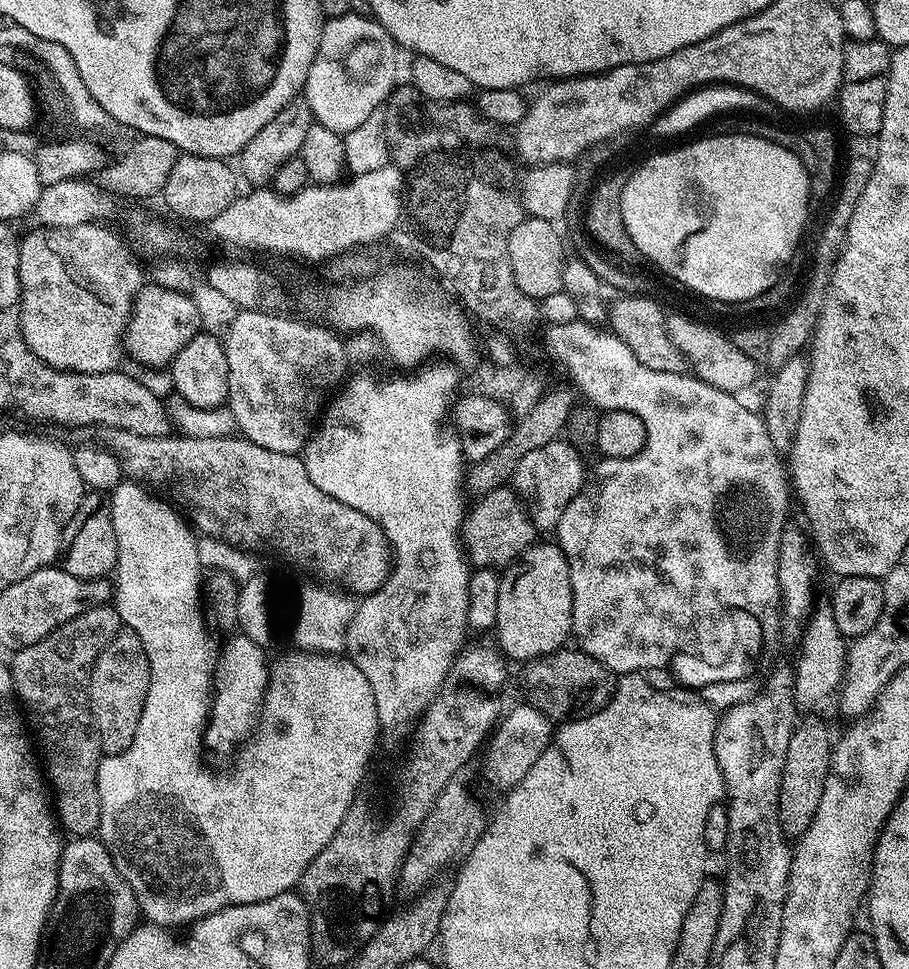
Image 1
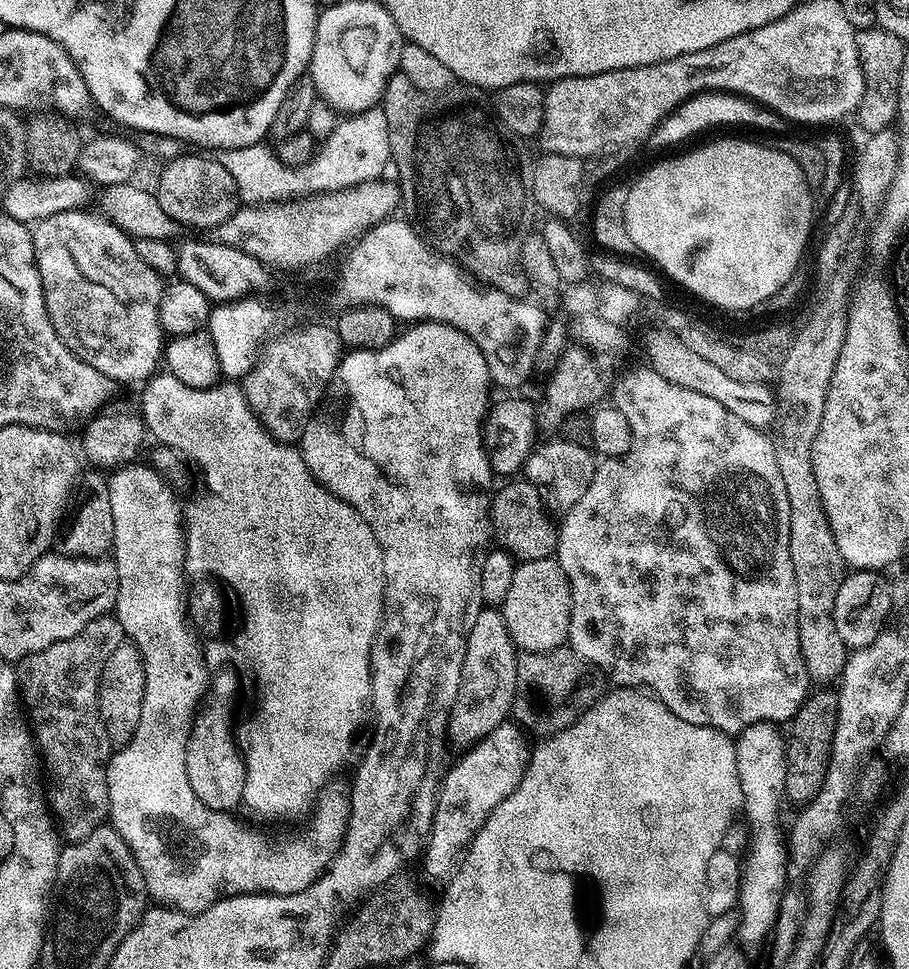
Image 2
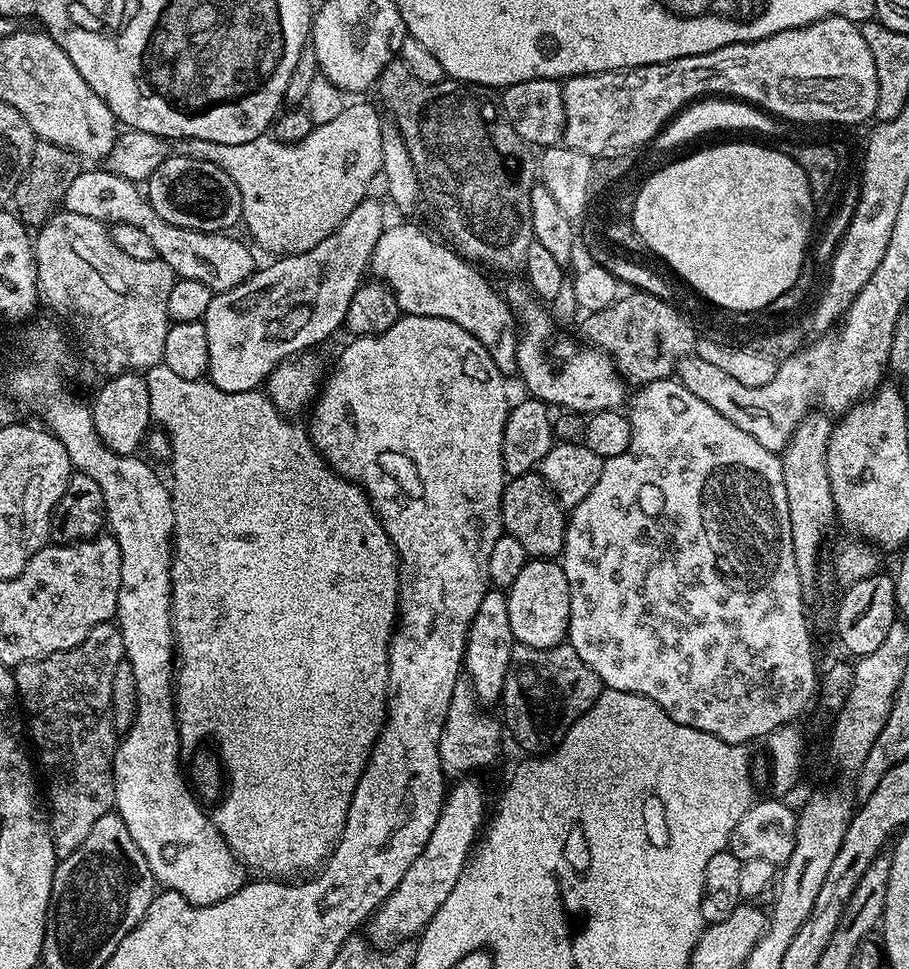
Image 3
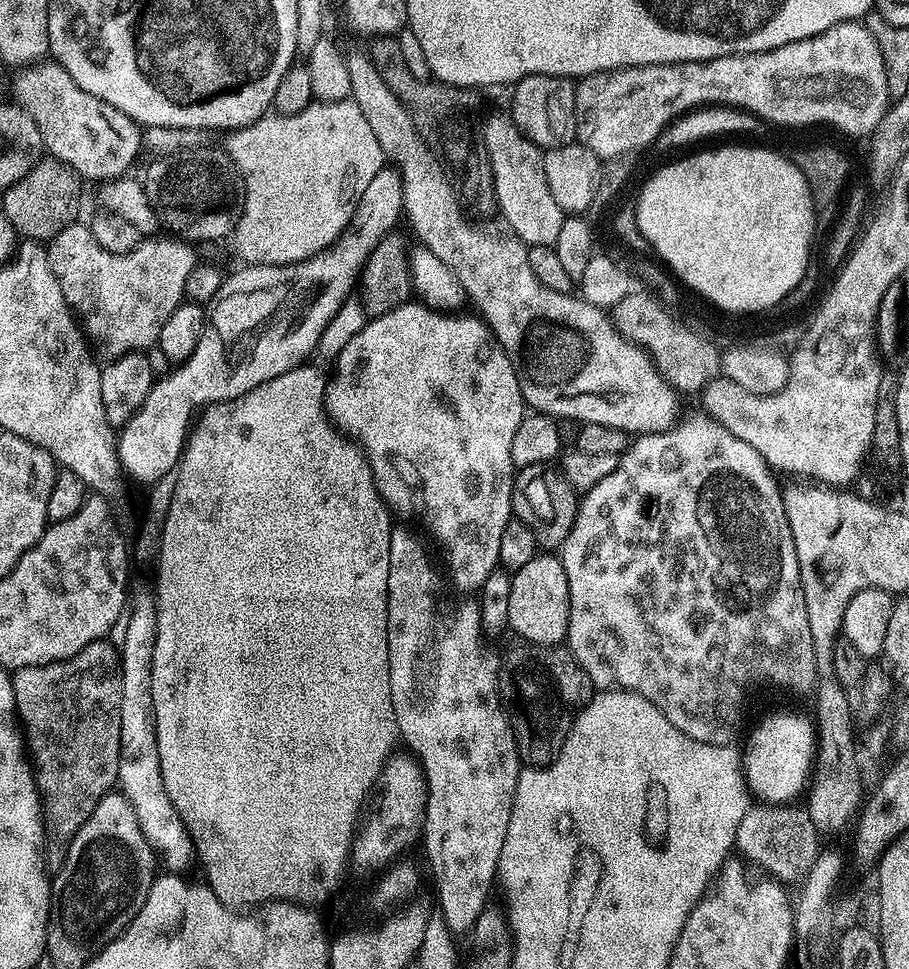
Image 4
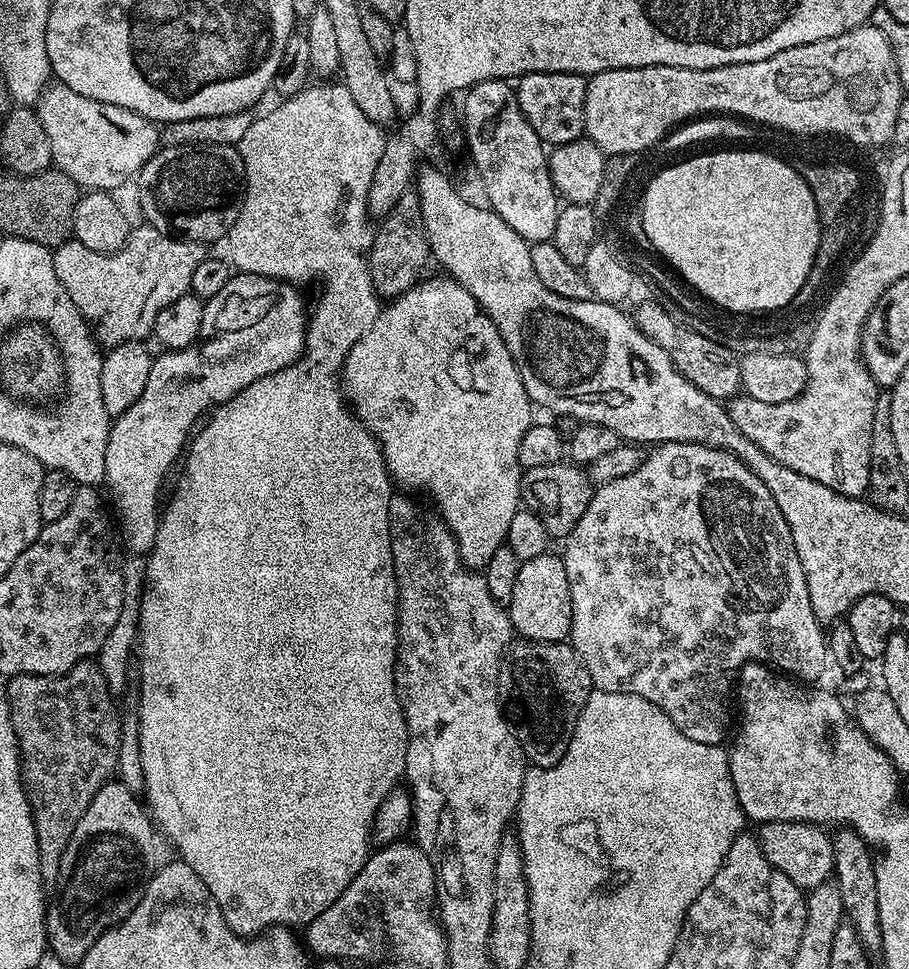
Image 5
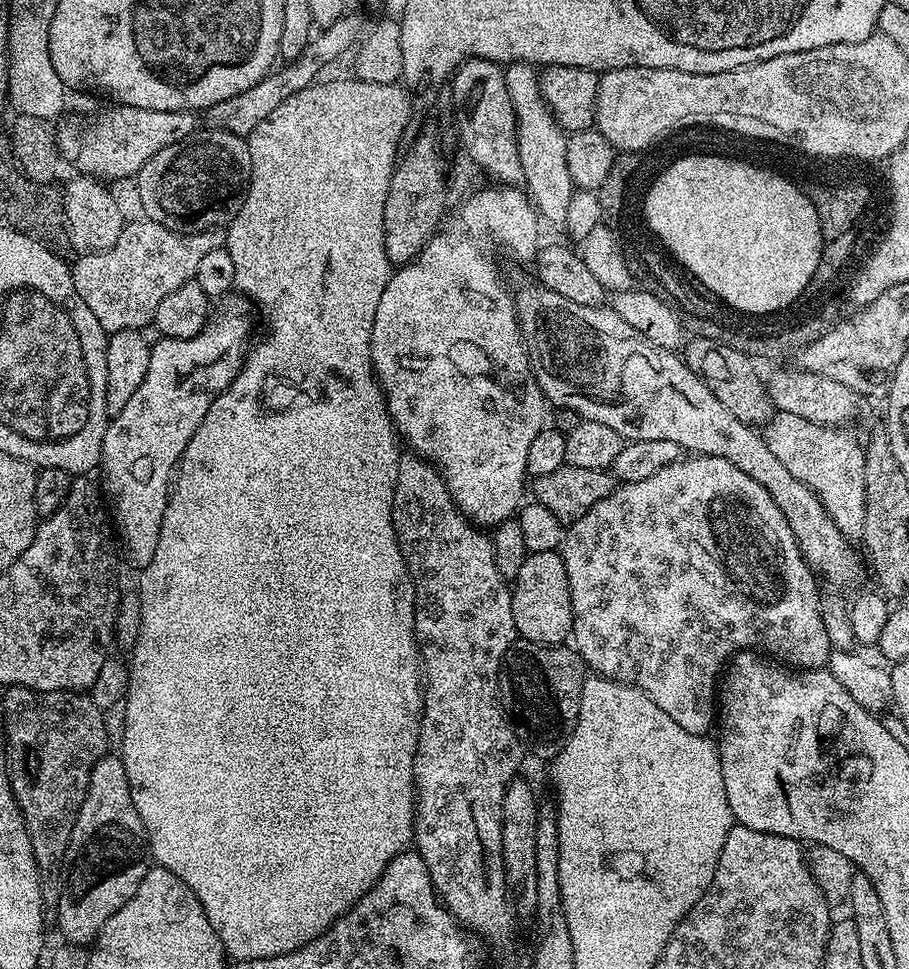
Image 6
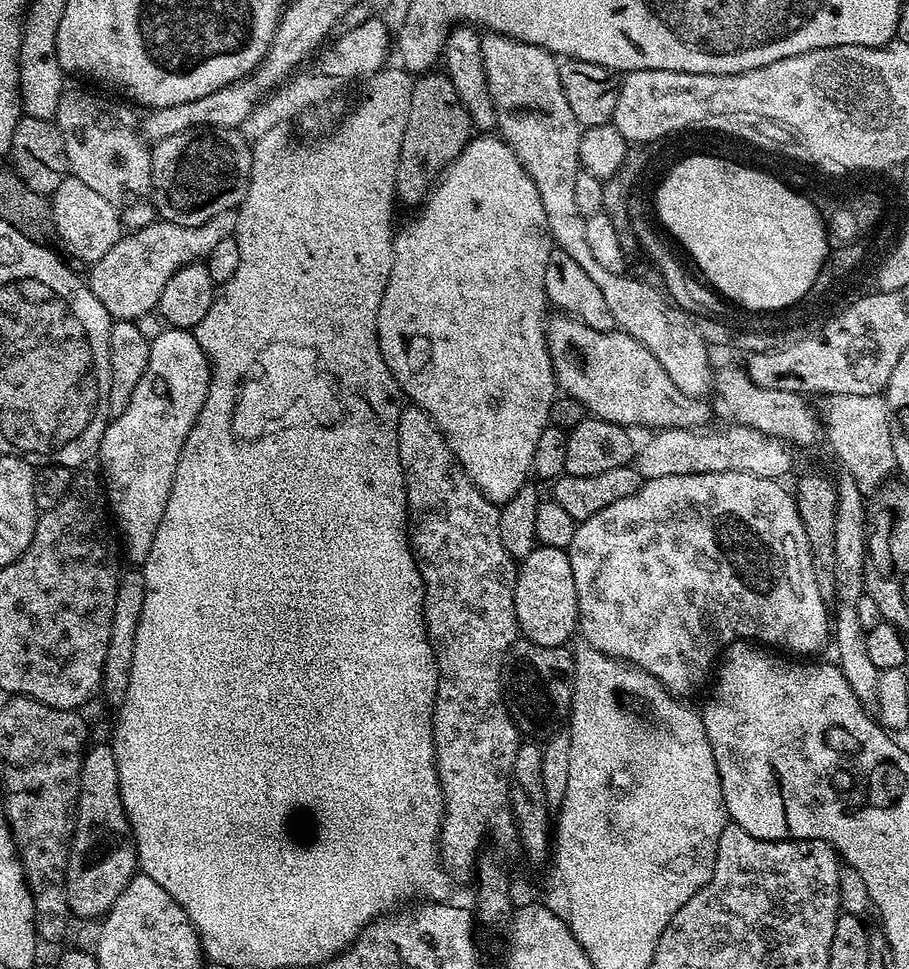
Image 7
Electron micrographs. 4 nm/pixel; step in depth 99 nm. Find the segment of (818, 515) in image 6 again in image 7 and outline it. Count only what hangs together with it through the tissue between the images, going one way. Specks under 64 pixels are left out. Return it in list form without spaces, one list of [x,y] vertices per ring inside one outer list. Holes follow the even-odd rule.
[[[556,314],[547,321],[544,337],[559,391],[578,398],[595,419],[622,424],[629,430],[703,429],[709,423],[709,401],[687,396],[674,386],[670,374],[662,370],[662,362],[632,336],[619,330],[599,332],[575,316]]]

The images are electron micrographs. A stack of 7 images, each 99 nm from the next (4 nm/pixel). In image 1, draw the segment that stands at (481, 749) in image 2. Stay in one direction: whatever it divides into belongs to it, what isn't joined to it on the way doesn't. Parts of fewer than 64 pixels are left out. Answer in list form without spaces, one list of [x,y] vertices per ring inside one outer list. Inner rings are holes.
[[[519,702],[512,709],[501,715],[493,733],[486,741],[483,749],[484,756],[484,780],[493,784],[496,788],[510,790],[530,774],[530,766],[542,758],[542,754],[554,739],[554,724],[548,720],[536,708],[532,708],[527,702]]]

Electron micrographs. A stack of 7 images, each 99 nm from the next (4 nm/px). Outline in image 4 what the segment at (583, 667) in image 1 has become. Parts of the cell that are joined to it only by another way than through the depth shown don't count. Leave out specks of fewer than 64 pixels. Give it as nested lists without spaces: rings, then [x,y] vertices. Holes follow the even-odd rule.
[[[527,642],[519,646],[505,658],[504,665],[499,665],[500,698],[512,723],[521,761],[533,768],[544,768],[556,760],[574,718],[592,699],[594,685],[567,647]]]

